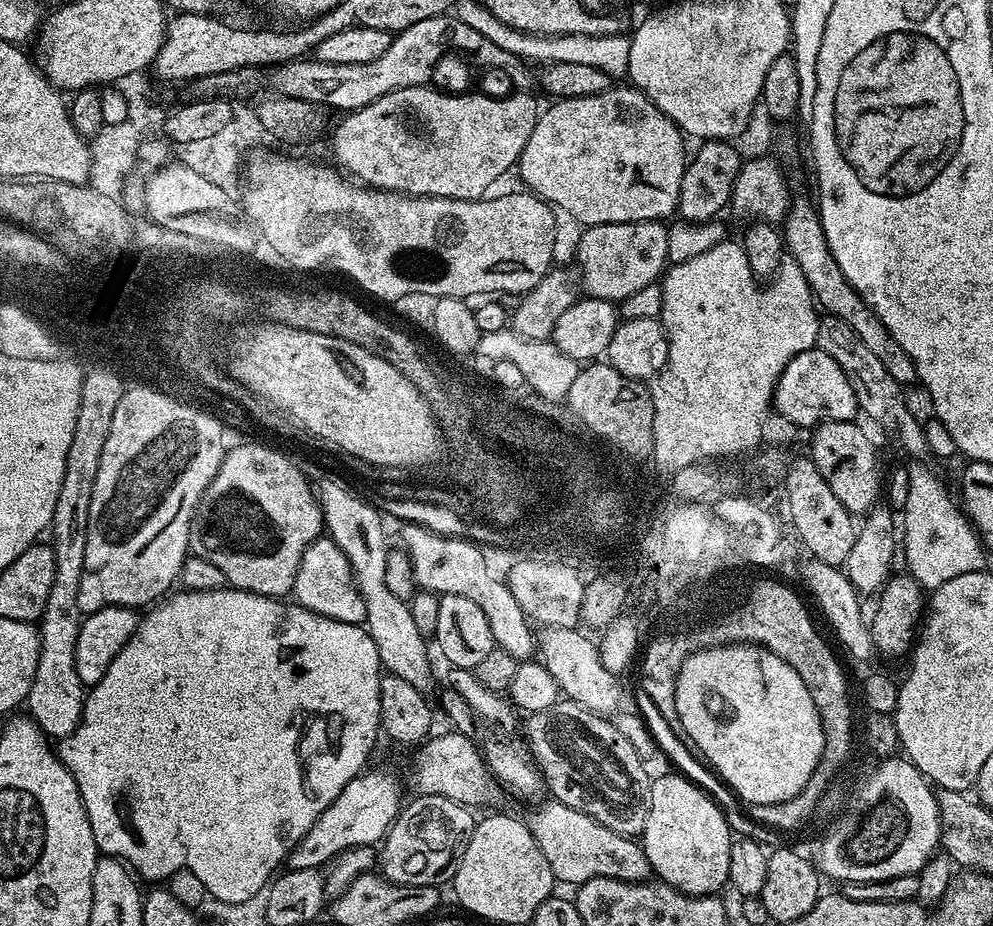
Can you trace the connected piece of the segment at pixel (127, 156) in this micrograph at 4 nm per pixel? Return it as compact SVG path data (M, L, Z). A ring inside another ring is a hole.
M135 71L113 81L114 88L124 95L130 110L129 116L119 124L104 124L90 142L92 149L90 186L116 200L123 197L122 192L126 178L132 168L135 169L137 165L141 145L161 129L167 116L165 109L162 110L158 105L150 104L146 94L146 91L150 88L147 76L148 74L145 71Z

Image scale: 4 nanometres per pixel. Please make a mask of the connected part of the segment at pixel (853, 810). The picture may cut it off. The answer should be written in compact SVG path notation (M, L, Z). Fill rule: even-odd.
M884 758L860 784L852 796L844 816L824 836L820 844L818 868L832 880L848 880L849 885L869 884L899 876L915 876L937 855L940 843L940 807L933 785L907 758Z

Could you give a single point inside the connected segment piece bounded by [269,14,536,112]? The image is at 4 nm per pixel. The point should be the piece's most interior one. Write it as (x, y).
(408, 62)

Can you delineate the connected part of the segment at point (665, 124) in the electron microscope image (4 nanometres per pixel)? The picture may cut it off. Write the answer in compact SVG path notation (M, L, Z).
M613 86L607 88L604 92L590 94L582 98L566 98L565 100L557 99L552 102L548 109L541 111L536 117L536 125L530 134L530 142L522 150L518 161L518 173L524 179L523 187L531 192L534 196L539 196L542 200L547 200L553 209L565 212L568 216L573 216L580 223L580 226L589 224L613 224L614 222L642 222L643 220L667 221L667 216L677 211L680 207L680 191L682 190L682 174L686 156L684 157L685 137L682 135L680 128L662 110L658 110L634 86L628 88L619 88Z

